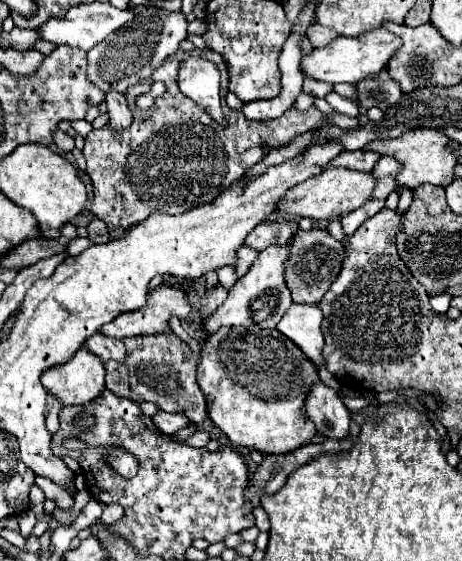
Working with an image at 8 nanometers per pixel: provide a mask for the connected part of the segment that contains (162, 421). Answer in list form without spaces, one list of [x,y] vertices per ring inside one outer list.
[[[158,411],[152,419],[154,419],[156,427],[158,427],[162,433],[166,433],[166,435],[172,435],[172,433],[176,433],[178,429],[190,425],[190,421],[186,419],[186,415],[182,415],[182,413],[164,413],[164,411]]]

